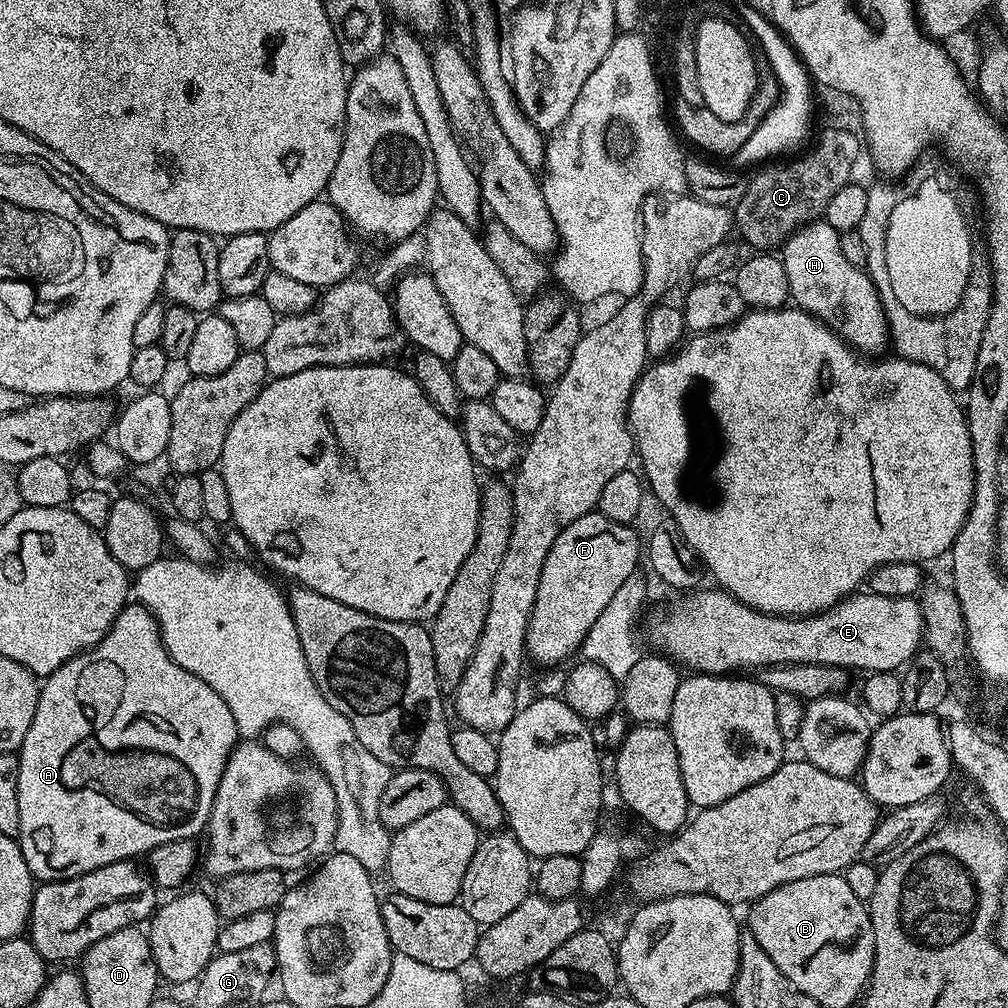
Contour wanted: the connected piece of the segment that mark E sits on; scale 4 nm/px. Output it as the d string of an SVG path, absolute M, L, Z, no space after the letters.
M723 590L704 591L697 591L689 595L692 596L689 600L674 605L652 628L657 642L665 648L663 651L677 665L700 674L736 674L741 671L739 668L759 670L769 664L833 664L835 668L861 668L864 674L896 672L903 669L922 648L923 614L919 603L910 596L879 596L860 590L845 596L833 608L819 612L817 616L793 618L759 612Z

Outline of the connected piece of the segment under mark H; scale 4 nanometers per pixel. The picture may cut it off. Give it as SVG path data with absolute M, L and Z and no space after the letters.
M819 218L797 229L784 241L782 259L786 266L788 295L795 307L819 318L827 328L837 332L850 347L855 348L865 357L879 357L883 353L880 351L884 347L886 349L889 347L888 319L880 301L880 294L876 291L875 282L864 268L846 262L846 257L842 254L842 246L840 245L840 233L834 230L834 226L830 226L825 220Z

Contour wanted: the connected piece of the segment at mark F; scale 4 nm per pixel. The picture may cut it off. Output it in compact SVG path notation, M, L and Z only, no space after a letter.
M598 510L588 512L582 518L570 522L558 538L554 538L554 546L546 554L546 562L542 566L542 576L538 582L538 594L534 598L534 608L528 619L528 633L524 638L526 652L540 664L546 666L560 666L567 656L577 655L581 651L581 644L590 633L590 628L597 621L602 610L614 593L637 573L636 566L642 562L642 536L635 532L632 524L614 522L606 518Z

